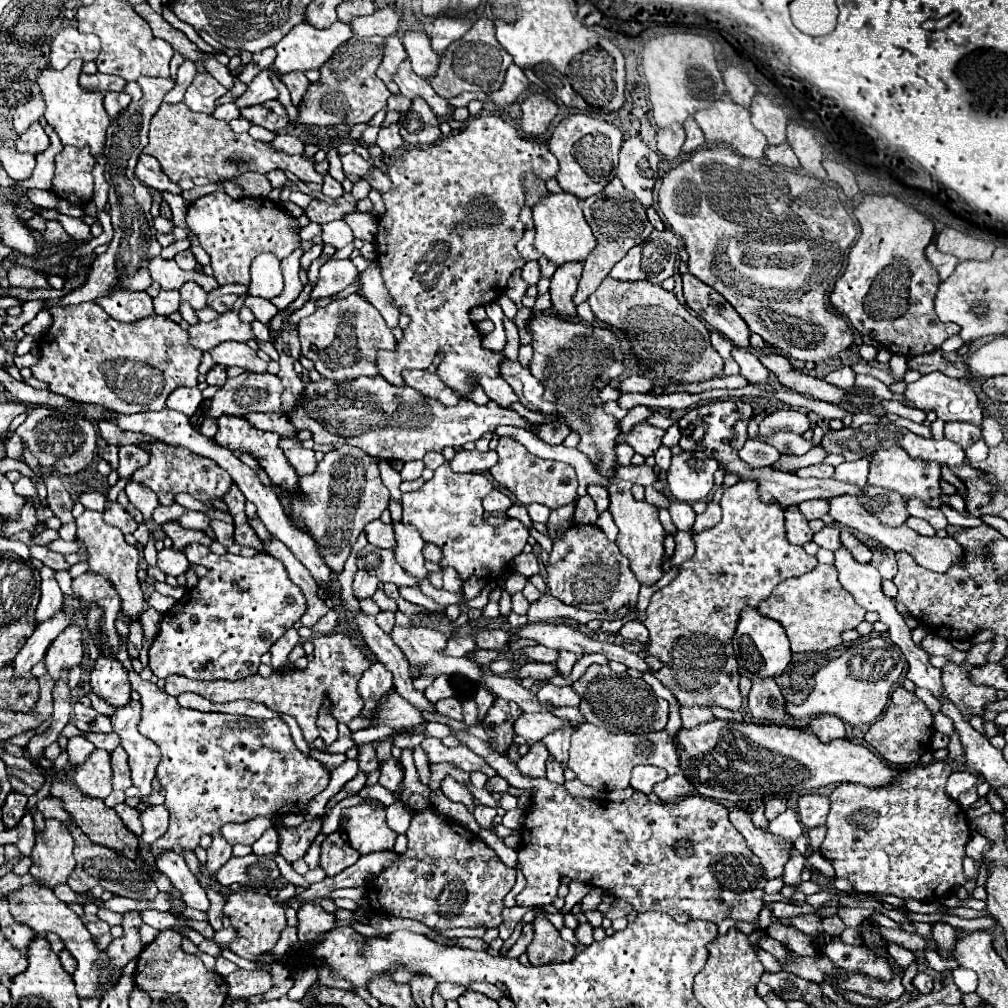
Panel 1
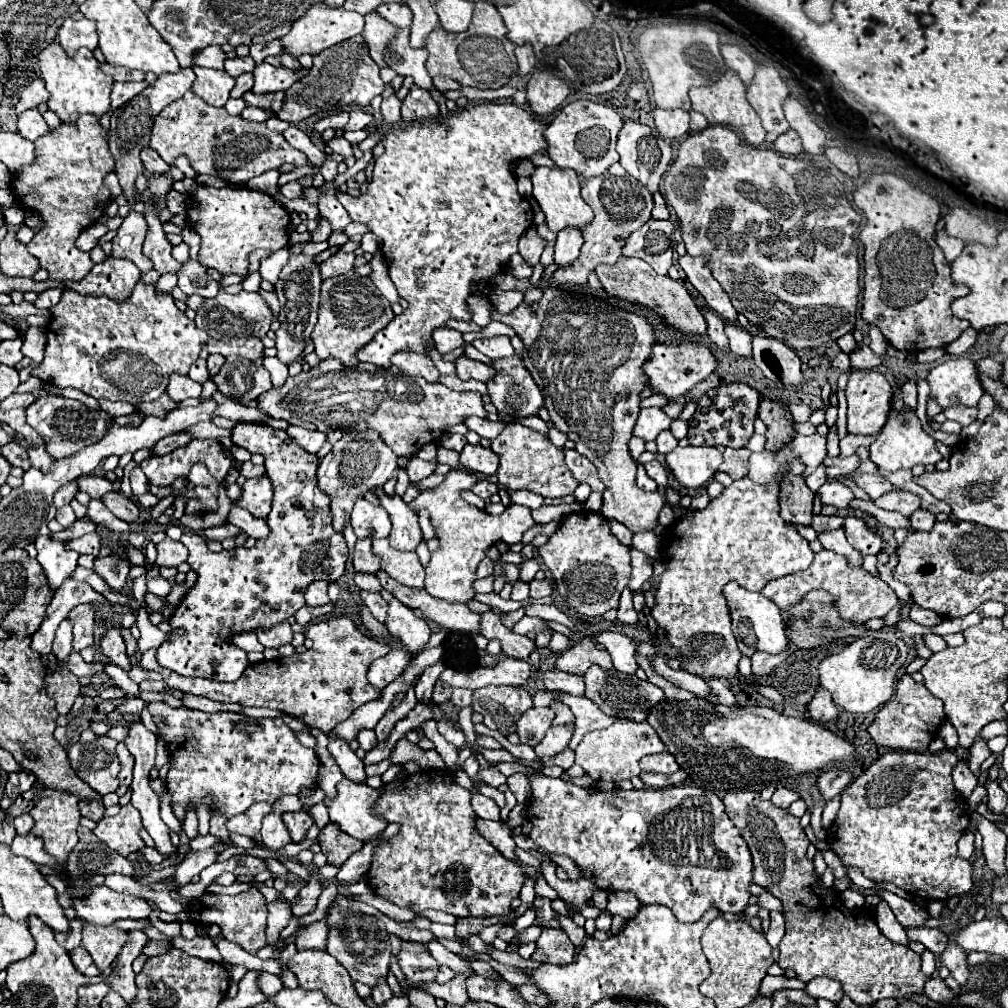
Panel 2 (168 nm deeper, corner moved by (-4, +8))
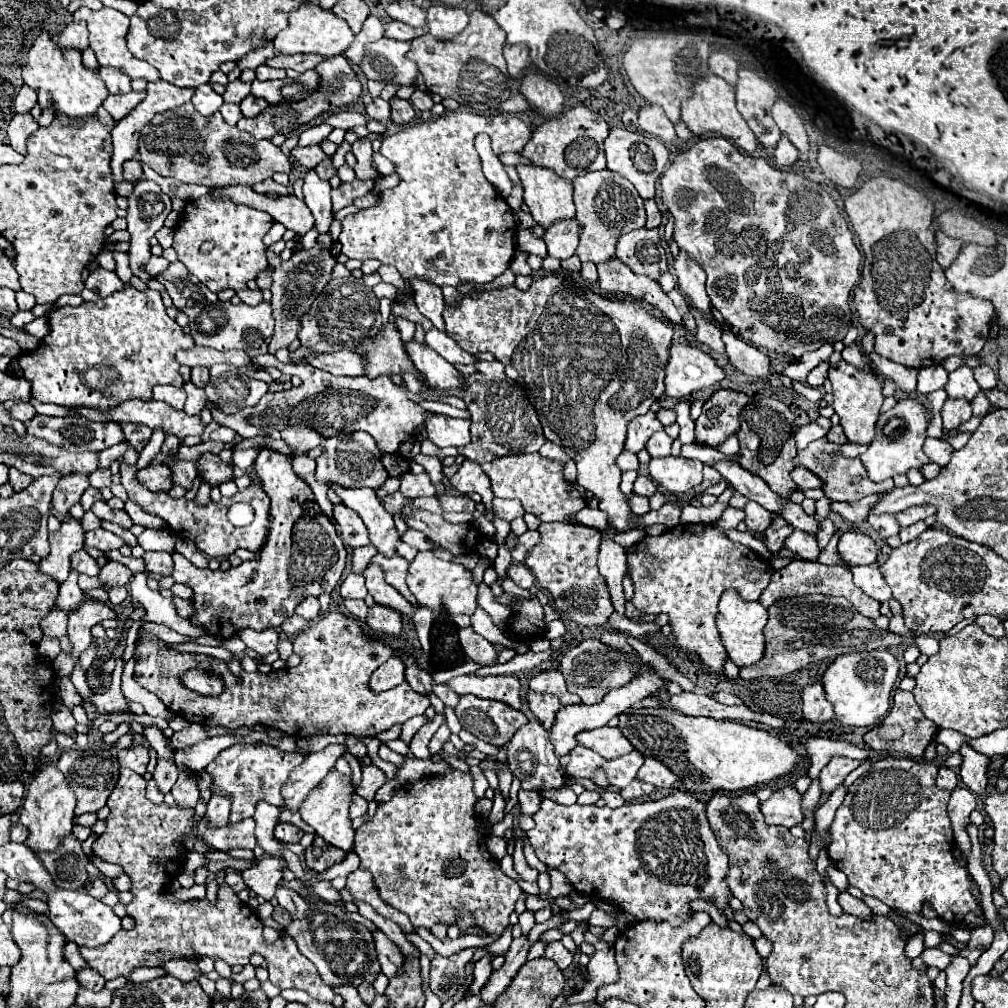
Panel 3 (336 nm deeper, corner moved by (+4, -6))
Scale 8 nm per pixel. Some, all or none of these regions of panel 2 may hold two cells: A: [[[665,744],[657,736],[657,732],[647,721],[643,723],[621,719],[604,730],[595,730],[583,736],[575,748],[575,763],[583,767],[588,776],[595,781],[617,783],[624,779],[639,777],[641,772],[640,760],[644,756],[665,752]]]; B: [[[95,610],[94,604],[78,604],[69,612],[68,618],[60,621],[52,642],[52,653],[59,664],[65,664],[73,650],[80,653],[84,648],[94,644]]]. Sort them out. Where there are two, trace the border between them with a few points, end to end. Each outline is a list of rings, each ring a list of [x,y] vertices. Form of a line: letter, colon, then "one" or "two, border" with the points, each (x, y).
A: one
B: two, border (68, 617), (71, 623), (71, 644), (73, 649)

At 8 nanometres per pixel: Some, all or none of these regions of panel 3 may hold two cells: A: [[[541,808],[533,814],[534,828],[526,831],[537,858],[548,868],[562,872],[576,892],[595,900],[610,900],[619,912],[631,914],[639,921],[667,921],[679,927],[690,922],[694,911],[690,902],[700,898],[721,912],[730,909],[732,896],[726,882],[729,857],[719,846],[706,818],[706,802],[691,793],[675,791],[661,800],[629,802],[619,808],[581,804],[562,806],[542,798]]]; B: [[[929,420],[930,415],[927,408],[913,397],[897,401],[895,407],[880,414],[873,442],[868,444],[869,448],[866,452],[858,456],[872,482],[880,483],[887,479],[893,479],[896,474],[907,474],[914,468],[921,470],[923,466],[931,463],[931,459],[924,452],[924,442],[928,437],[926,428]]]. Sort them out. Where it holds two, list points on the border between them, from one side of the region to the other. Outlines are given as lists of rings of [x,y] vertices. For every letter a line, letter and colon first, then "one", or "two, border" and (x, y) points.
A: one
B: one

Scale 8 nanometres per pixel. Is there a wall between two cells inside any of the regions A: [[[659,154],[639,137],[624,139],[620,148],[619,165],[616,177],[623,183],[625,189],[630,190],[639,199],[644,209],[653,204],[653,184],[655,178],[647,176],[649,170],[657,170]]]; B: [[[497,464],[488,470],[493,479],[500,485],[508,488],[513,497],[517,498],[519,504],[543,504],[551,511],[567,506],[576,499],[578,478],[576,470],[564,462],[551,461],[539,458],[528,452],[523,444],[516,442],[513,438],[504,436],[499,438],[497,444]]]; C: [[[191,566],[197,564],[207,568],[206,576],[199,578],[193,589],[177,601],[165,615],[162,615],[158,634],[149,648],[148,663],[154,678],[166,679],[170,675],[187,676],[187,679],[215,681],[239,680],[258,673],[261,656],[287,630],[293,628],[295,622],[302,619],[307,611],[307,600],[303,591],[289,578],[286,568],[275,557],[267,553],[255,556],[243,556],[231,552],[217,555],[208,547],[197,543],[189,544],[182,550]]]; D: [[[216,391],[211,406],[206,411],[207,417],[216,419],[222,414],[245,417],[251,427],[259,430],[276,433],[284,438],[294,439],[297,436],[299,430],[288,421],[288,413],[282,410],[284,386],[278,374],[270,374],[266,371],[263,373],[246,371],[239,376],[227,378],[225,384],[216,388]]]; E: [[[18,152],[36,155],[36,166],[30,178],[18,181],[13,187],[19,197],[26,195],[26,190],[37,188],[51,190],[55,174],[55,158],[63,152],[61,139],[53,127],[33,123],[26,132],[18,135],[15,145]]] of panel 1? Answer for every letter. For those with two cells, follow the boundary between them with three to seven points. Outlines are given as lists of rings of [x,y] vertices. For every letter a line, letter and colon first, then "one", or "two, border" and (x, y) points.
A: one
B: one
C: one
D: two, border (281, 410), (251, 411), (244, 416)
E: two, border (44, 127), (44, 132), (48, 136), (50, 143), (43, 151), (36, 155)

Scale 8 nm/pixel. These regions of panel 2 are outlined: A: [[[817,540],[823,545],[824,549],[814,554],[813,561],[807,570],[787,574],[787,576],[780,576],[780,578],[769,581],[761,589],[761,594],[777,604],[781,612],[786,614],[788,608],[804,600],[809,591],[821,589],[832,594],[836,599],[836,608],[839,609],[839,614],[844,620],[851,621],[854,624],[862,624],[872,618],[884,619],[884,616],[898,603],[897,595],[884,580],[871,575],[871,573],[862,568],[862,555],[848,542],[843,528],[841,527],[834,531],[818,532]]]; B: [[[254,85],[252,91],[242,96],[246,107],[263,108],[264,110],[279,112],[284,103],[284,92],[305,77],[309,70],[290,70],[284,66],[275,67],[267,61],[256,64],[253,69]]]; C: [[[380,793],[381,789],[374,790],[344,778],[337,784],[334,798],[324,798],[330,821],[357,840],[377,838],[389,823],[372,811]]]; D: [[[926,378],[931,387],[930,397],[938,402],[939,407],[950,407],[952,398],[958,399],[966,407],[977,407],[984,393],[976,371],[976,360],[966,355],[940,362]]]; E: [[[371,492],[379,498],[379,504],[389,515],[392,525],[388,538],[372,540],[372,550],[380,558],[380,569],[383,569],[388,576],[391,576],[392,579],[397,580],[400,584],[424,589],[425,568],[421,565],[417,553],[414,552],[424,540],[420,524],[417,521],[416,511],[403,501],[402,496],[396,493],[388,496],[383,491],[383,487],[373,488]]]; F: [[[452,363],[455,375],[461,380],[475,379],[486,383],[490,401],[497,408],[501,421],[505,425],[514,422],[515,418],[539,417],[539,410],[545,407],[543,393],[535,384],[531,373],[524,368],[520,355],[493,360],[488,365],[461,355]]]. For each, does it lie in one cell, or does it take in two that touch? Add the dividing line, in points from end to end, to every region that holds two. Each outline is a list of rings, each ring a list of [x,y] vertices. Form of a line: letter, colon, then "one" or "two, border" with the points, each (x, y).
A: two, border (823, 549), (841, 554), (851, 566), (861, 567)
B: two, border (251, 91), (265, 93), (280, 90), (283, 93)
C: one
D: one
E: two, border (388, 538), (389, 543), (393, 547), (400, 550), (413, 551)
F: two, border (488, 366), (494, 370), (494, 374), (485, 382)

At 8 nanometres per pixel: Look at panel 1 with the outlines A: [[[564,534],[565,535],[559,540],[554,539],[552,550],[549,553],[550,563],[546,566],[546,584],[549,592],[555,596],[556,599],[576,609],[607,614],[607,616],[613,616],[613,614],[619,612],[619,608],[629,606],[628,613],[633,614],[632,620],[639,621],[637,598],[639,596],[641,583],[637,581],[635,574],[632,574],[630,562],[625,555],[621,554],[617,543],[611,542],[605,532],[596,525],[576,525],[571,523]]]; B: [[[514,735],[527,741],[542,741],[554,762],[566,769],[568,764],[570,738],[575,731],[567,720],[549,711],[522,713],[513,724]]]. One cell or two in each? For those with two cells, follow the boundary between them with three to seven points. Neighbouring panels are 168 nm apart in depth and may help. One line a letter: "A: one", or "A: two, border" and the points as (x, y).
A: one
B: two, border (569, 725), (551, 731), (542, 740)

